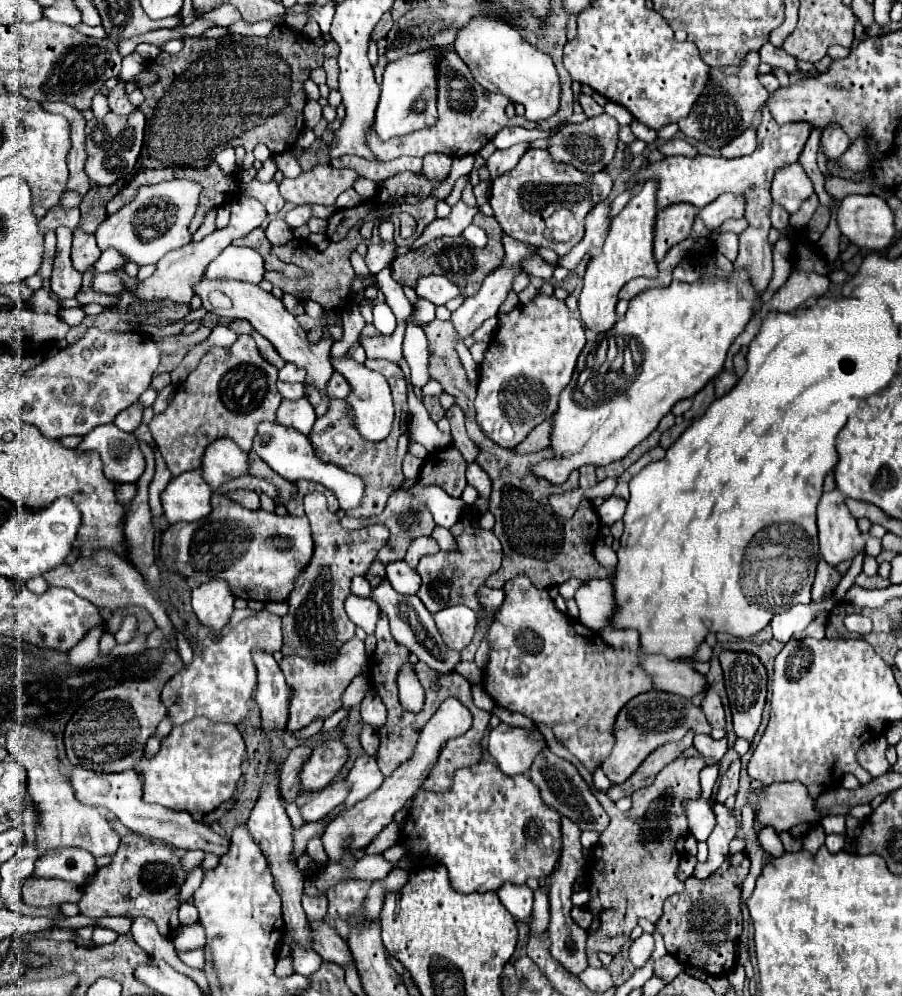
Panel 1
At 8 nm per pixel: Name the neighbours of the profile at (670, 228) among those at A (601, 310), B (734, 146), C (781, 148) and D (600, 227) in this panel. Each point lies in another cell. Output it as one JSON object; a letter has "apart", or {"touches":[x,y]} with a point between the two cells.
{"A":{"touches":[654,237]},"B":"apart","C":{"touches":[681,201]},"D":"apart"}

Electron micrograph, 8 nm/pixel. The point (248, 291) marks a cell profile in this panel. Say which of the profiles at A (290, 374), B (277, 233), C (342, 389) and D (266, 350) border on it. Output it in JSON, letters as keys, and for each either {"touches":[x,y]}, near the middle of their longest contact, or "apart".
{"A":{"touches":[299,368]},"B":"apart","C":{"touches":[327,385]},"D":{"touches":[271,344]}}

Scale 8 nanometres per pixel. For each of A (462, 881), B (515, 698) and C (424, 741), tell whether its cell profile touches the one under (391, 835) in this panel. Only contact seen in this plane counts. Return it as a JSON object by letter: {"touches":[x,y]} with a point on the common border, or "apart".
{"A":{"touches":[398,838]},"B":"apart","C":{"touches":[378,833]}}

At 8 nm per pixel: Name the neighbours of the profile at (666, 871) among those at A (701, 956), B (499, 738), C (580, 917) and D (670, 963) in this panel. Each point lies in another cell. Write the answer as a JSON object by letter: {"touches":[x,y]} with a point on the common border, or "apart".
{"A":{"touches":[666,898]},"B":{"touches":[543,737]},"C":{"touches":[591,916]},"D":"apart"}

